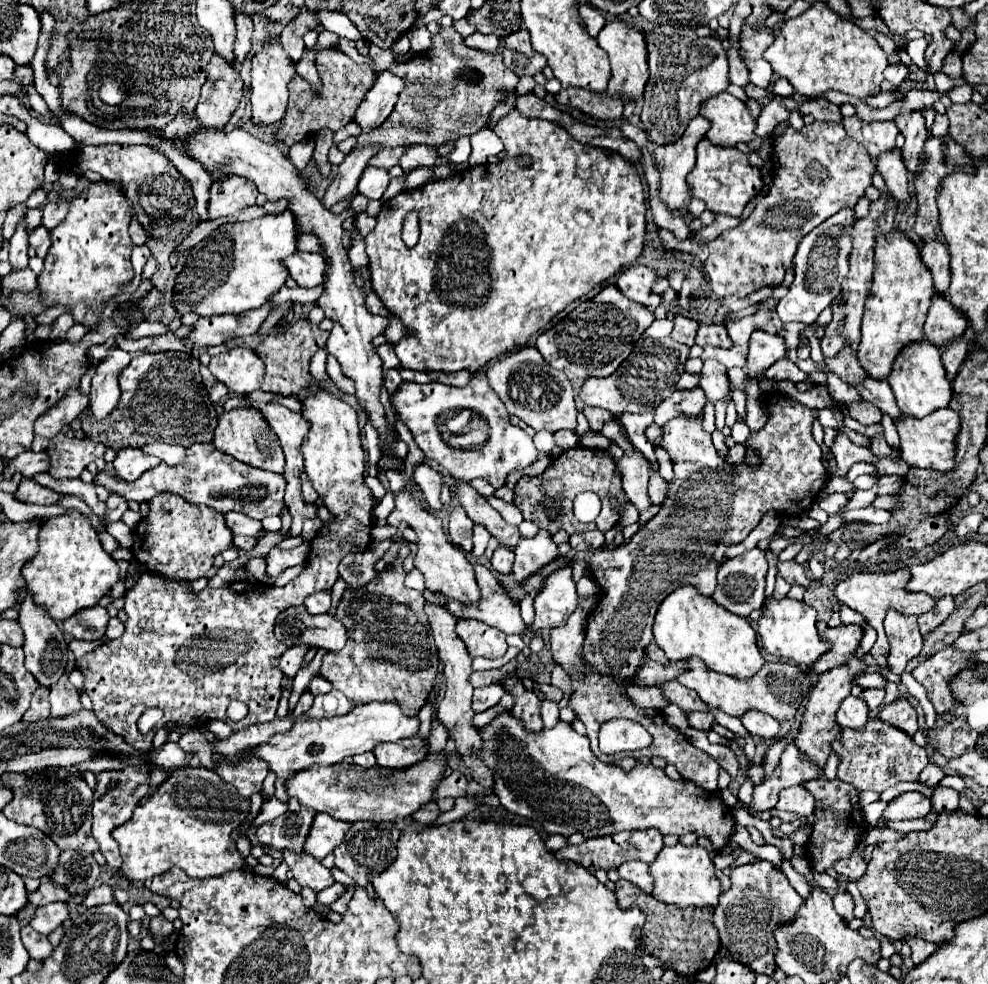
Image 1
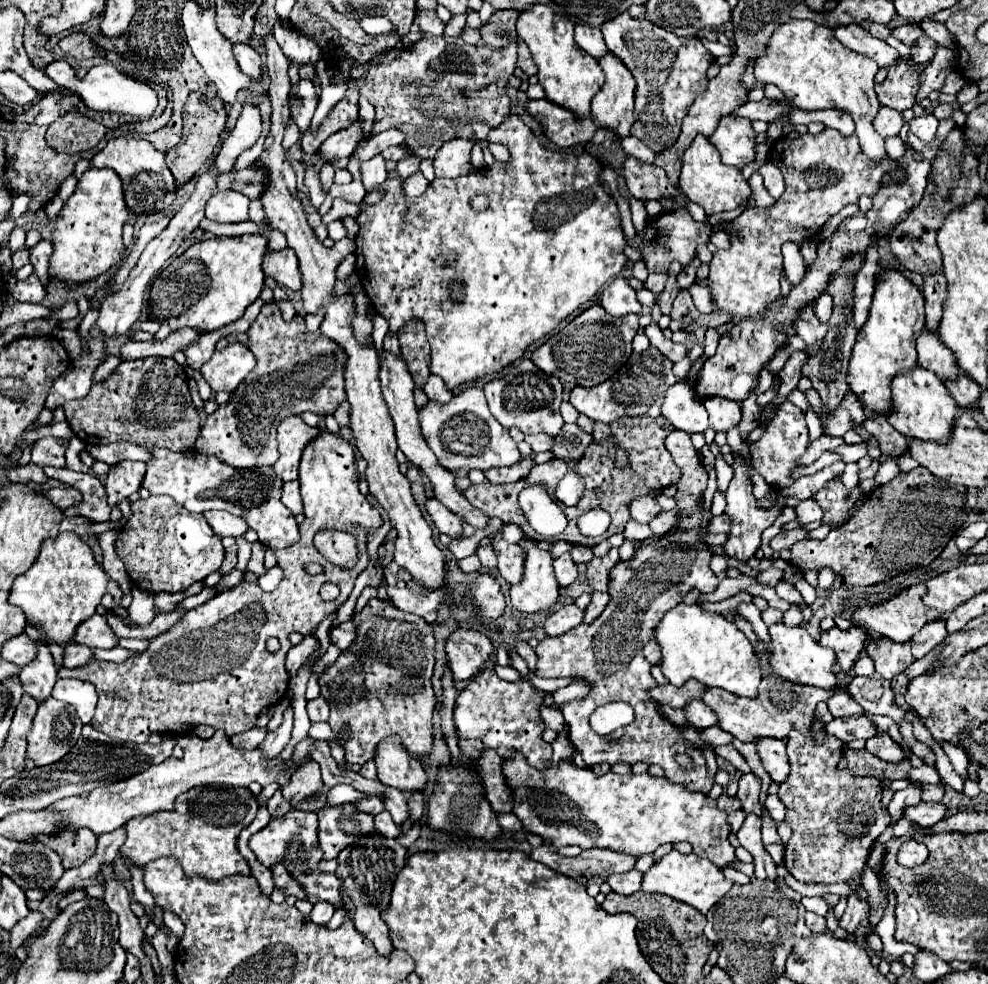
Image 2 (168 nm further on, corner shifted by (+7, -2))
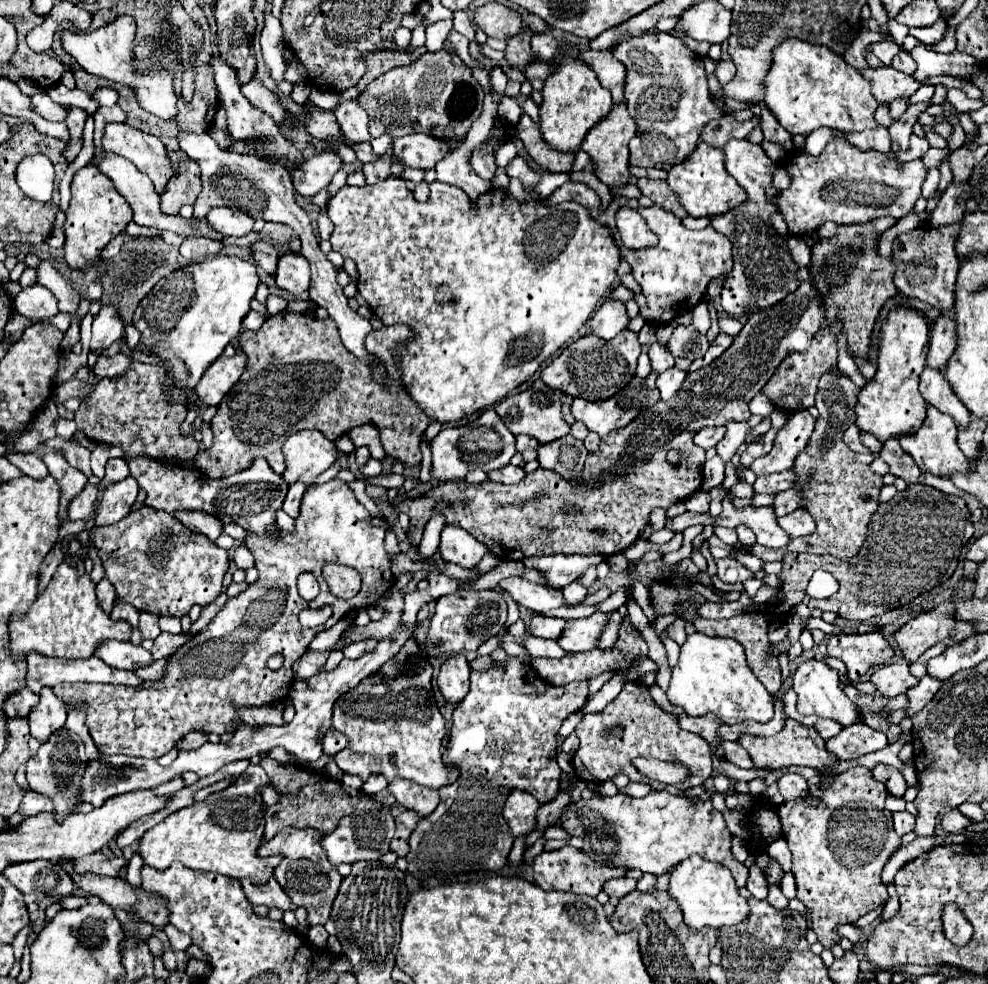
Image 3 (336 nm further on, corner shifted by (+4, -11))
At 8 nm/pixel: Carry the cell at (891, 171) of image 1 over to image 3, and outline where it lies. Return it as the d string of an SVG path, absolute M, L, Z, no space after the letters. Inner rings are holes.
M800 38L784 40L774 48L774 64L764 86L764 104L790 134L808 136L822 126L838 128L840 132L862 132L878 124L874 118L878 102L872 96L872 82L828 46L810 44Z

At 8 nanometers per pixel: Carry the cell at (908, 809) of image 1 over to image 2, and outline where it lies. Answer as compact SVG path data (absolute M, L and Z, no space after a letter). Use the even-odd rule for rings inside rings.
M921 801L919 805L905 809L905 817L923 827L931 827L939 823L945 815L947 815L947 807L943 803L923 803Z

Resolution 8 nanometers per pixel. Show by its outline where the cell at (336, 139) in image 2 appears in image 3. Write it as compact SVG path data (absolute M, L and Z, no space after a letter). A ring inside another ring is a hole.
M338 152L314 154L292 172L294 188L302 196L314 196L330 184L332 176L340 168L342 168L342 158L338 156Z

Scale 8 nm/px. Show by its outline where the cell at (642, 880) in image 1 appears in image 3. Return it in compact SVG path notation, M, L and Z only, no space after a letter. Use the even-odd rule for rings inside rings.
M616 878L616 880L608 880L608 884L604 884L604 892L608 896L626 896L628 892L636 890L636 880L634 878Z

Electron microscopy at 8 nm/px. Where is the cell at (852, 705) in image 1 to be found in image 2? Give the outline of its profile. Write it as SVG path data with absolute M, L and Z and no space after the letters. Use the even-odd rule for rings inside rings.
M865 715L833 719L831 723L825 725L825 731L841 739L843 743L853 741L853 739L871 739L873 735L877 735L877 727Z

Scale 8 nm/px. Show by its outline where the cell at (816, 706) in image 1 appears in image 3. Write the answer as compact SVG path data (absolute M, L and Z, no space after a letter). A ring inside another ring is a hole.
M860 766L860 770L840 772L828 786L818 782L818 788L822 794L820 798L808 792L806 796L800 796L792 802L784 802L778 806L778 816L784 838L792 852L792 874L798 886L798 900L812 910L812 930L816 932L818 940L824 944L824 948L832 948L830 944L840 942L840 936L834 932L838 924L854 924L860 916L888 902L888 892L880 882L880 872L888 856L900 848L900 836L896 836L892 828L892 812L884 808L888 794L886 786L874 780L868 768Z

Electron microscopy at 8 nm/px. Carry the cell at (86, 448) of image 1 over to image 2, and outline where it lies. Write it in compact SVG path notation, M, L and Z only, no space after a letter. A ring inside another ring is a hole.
M119 441L113 445L93 445L87 449L93 459L103 461L107 465L117 465L121 461L149 461L151 453L147 447L139 447L135 443Z

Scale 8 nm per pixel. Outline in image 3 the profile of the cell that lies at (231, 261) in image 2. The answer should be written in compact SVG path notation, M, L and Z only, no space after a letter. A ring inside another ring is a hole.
M216 254L206 262L188 264L164 276L142 298L132 324L142 332L140 342L154 346L154 354L168 362L170 382L190 396L194 394L194 386L204 370L240 336L242 320L250 312L258 282L260 278L252 260Z

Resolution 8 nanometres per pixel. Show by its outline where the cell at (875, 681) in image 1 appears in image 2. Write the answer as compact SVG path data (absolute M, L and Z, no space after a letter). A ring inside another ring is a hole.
M769 675L769 677L763 677L757 699L737 697L719 689L707 689L703 695L703 701L717 713L719 727L723 731L731 733L743 743L755 743L755 739L765 739L765 737L787 739L791 729L797 729L803 735L809 735L809 727L813 727L815 705L819 701L827 701L831 695L835 695L835 691L797 685L787 679L781 679L779 675Z

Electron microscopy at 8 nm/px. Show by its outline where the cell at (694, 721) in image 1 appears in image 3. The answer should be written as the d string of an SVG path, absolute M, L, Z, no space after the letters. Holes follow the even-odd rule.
M738 746L738 752L736 752L736 754L726 754L726 758L728 758L730 762L738 764L740 768L754 768L748 752L744 752L744 748L740 748L740 746Z

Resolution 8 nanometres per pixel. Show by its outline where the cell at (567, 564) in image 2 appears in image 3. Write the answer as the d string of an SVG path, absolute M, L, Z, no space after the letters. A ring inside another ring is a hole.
M572 582L572 584L562 588L562 594L564 594L566 602L574 604L574 602L580 602L586 596L586 588L582 584L578 584L578 582Z

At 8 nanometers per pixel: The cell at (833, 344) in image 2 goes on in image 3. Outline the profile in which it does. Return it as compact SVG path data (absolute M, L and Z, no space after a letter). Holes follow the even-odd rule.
M836 370L826 372L820 378L816 392L816 408L820 410L820 416L816 420L816 428L812 432L808 448L800 452L794 464L794 470L798 474L798 486L802 488L804 498L810 500L806 510L816 518L818 524L816 532L798 540L790 540L786 548L773 549L756 543L751 547L752 555L764 562L782 561L790 552L832 554L836 558L848 560L856 554L856 550L860 550L860 544L866 536L868 520L878 508L878 492L884 482L880 474L866 468L864 460L872 456L858 456L842 442L842 432L856 420L856 392L858 386Z

